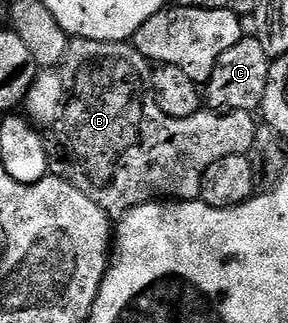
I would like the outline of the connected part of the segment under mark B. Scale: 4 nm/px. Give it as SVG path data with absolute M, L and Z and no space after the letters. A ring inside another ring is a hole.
M72 37L67 43L67 60L62 64L61 72L65 78L61 126L67 136L65 149L73 173L76 173L74 184L112 218L122 218L130 209L160 199L200 200L205 171L209 171L217 159L225 159L229 155L247 155L256 148L261 125L255 113L229 113L207 107L189 119L165 115L153 92L152 62L142 57L134 44Z

